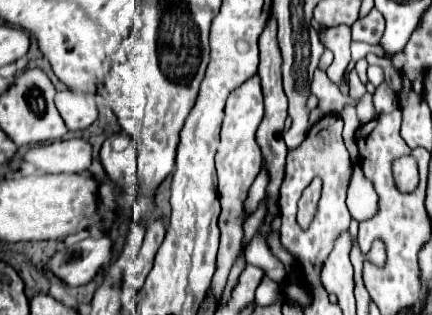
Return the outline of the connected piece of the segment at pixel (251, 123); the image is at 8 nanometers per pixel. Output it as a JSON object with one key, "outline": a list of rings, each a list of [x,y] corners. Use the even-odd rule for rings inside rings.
{"outline":[[[254,75],[250,81],[246,81],[242,87],[230,93],[228,103],[226,103],[226,117],[222,123],[220,131],[220,145],[216,151],[216,169],[218,169],[218,195],[222,203],[222,213],[220,213],[220,251],[218,251],[218,267],[214,273],[212,281],[212,293],[218,299],[224,285],[226,277],[230,273],[230,267],[238,253],[242,251],[242,223],[246,219],[242,201],[246,199],[248,187],[254,183],[258,171],[262,169],[262,153],[256,143],[256,129],[264,117],[264,99],[262,99],[262,89],[260,89],[260,77]]]}

